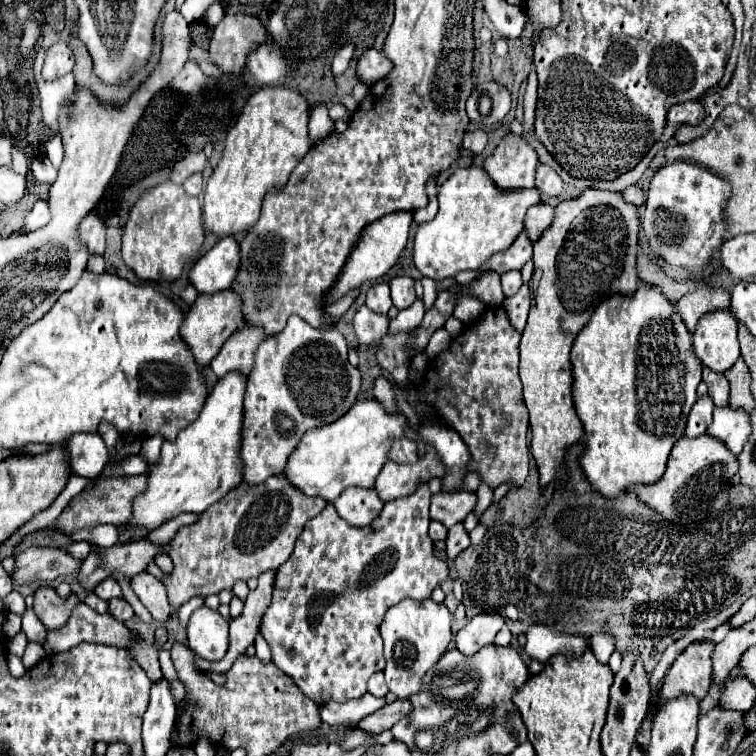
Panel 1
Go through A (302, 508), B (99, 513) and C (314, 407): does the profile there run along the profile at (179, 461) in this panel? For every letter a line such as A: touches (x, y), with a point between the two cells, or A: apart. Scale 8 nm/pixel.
A: touches (220, 499)
B: touches (136, 497)
C: touches (242, 428)

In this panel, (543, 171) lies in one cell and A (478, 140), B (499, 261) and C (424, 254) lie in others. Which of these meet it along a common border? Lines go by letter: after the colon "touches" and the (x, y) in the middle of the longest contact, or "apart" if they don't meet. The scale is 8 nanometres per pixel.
A: apart
B: apart
C: touches (539, 192)

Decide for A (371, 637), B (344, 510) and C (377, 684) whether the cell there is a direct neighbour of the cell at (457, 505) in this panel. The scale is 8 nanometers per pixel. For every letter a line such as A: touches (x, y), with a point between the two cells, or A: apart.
A: touches (429, 507)
B: apart
C: apart

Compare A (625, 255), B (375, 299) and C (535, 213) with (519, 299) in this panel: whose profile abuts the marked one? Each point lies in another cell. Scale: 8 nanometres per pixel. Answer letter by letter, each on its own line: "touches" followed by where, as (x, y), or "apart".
A: touches (530, 307)
B: apart
C: apart

